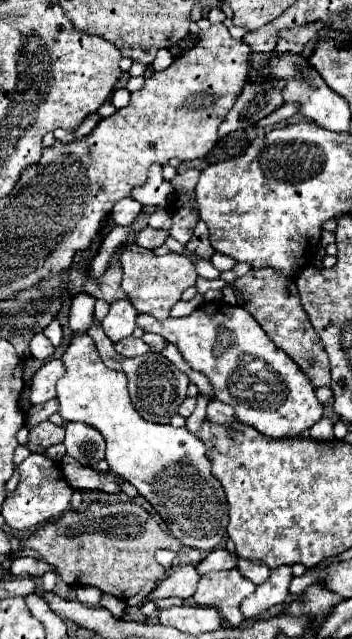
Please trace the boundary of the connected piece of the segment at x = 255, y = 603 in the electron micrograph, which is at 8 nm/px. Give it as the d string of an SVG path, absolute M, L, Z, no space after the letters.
M280 566L276 570L270 570L270 578L256 586L254 594L250 594L240 610L246 618L254 618L262 612L266 612L268 608L276 606L276 604L284 604L284 600L288 598L288 586L290 586L290 574L292 574L292 568L290 566Z

